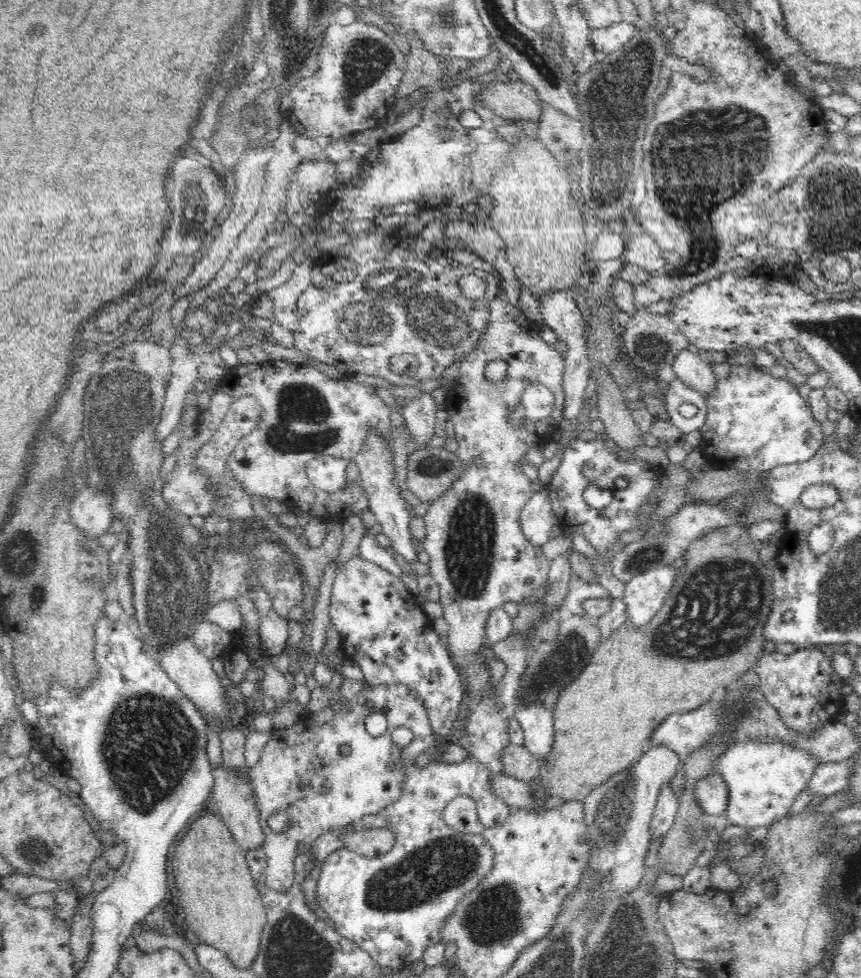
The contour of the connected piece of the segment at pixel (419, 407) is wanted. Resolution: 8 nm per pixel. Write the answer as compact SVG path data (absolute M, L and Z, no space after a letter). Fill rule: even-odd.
M430 393L410 398L403 403L402 416L405 427L413 436L416 448L429 445L436 426L436 400Z

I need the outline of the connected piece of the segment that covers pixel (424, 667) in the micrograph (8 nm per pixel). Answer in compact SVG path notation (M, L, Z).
M359 555L346 562L334 578L331 602L329 625L340 631L340 646L344 649L345 659L354 660L361 667L367 687L402 683L414 688L425 704L432 731L448 738L458 720L458 708L464 698L463 675L451 660L447 647L440 643L439 634L434 631L432 621L424 612L417 595L406 589L400 577L393 576Z

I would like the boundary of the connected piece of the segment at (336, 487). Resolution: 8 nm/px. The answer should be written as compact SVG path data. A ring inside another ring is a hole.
M321 455L307 462L306 480L309 480L316 489L335 493L349 487L346 468L347 459Z

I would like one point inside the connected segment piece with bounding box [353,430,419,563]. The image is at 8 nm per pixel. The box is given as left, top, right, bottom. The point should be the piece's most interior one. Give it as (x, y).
(375, 461)

